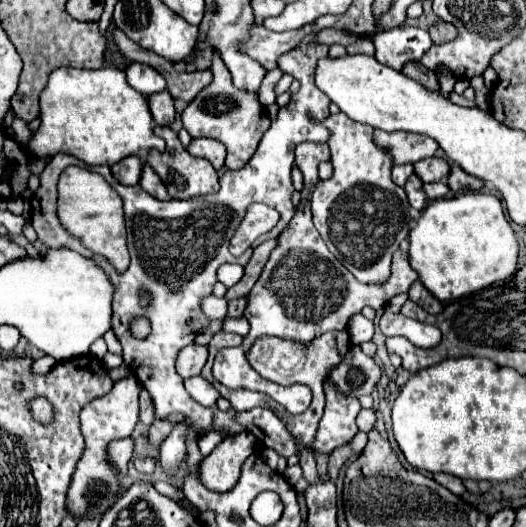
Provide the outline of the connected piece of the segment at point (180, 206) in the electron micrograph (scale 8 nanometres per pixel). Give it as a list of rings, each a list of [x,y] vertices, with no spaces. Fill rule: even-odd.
[[[308,42],[308,44],[300,44],[298,48],[278,58],[278,68],[298,78],[302,82],[302,88],[298,94],[292,94],[290,102],[284,108],[278,110],[276,120],[262,136],[252,160],[244,168],[226,170],[220,176],[220,190],[216,194],[194,196],[190,200],[162,202],[150,196],[148,192],[144,192],[140,186],[118,184],[118,180],[114,180],[110,172],[110,166],[92,168],[94,172],[102,174],[108,180],[108,184],[122,196],[126,230],[128,230],[130,266],[126,272],[120,274],[114,270],[114,266],[106,258],[96,258],[96,262],[104,268],[104,272],[110,276],[112,284],[116,286],[114,302],[112,302],[112,308],[114,308],[112,330],[116,338],[122,342],[124,362],[128,362],[128,366],[138,376],[140,384],[144,384],[144,388],[150,392],[154,400],[156,422],[150,428],[152,444],[160,444],[172,432],[174,424],[166,420],[168,414],[182,412],[192,420],[192,424],[188,424],[190,428],[188,464],[192,468],[202,462],[202,454],[196,442],[212,426],[212,412],[200,406],[198,402],[194,402],[192,396],[186,392],[182,378],[178,376],[174,368],[174,360],[178,352],[184,346],[192,344],[196,334],[202,334],[210,322],[206,316],[202,316],[200,300],[212,294],[212,286],[216,284],[216,270],[226,262],[246,266],[252,256],[252,246],[240,258],[228,252],[228,240],[234,236],[248,206],[254,202],[264,202],[268,206],[274,206],[280,212],[280,220],[274,226],[274,230],[260,236],[260,240],[256,240],[254,246],[258,246],[262,240],[280,236],[280,232],[288,226],[288,222],[296,214],[296,208],[292,204],[292,192],[295,189],[291,180],[291,170],[295,163],[294,150],[298,144],[307,140],[326,143],[330,138],[328,128],[324,128],[320,122],[310,120],[310,116],[316,120],[324,120],[330,116],[328,112],[330,100],[314,86],[316,62],[318,58],[324,58],[326,54],[328,54],[328,46],[318,46],[318,44]],[[142,288],[148,288],[150,292],[148,308],[142,308],[138,302],[138,292]],[[134,316],[146,316],[150,320],[152,332],[148,334],[148,338],[138,340],[130,334],[130,322]]]

